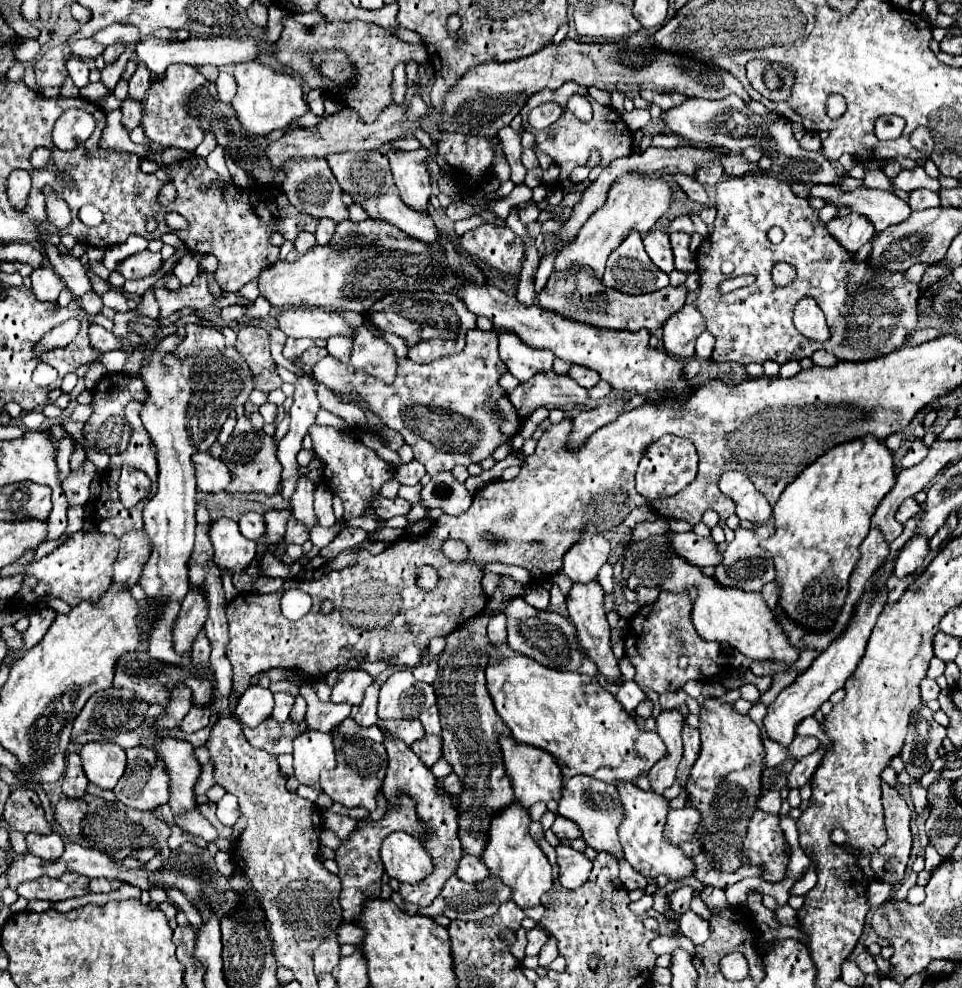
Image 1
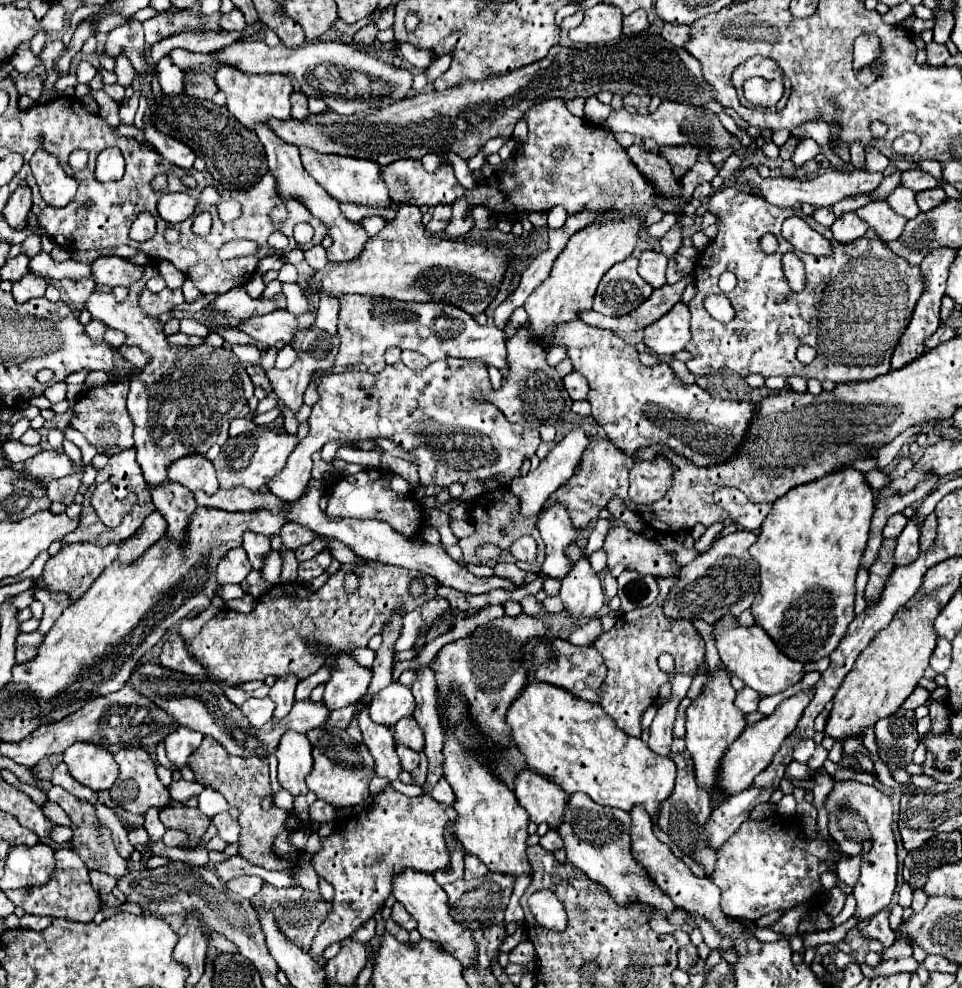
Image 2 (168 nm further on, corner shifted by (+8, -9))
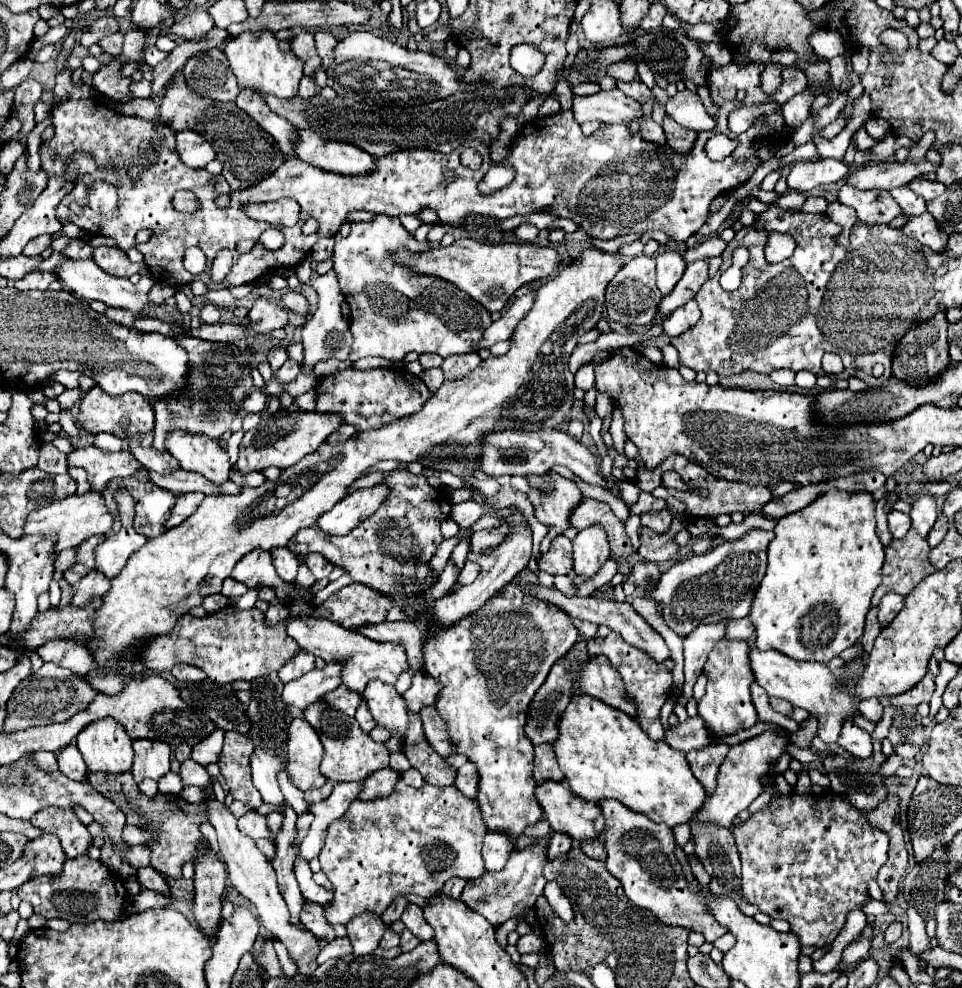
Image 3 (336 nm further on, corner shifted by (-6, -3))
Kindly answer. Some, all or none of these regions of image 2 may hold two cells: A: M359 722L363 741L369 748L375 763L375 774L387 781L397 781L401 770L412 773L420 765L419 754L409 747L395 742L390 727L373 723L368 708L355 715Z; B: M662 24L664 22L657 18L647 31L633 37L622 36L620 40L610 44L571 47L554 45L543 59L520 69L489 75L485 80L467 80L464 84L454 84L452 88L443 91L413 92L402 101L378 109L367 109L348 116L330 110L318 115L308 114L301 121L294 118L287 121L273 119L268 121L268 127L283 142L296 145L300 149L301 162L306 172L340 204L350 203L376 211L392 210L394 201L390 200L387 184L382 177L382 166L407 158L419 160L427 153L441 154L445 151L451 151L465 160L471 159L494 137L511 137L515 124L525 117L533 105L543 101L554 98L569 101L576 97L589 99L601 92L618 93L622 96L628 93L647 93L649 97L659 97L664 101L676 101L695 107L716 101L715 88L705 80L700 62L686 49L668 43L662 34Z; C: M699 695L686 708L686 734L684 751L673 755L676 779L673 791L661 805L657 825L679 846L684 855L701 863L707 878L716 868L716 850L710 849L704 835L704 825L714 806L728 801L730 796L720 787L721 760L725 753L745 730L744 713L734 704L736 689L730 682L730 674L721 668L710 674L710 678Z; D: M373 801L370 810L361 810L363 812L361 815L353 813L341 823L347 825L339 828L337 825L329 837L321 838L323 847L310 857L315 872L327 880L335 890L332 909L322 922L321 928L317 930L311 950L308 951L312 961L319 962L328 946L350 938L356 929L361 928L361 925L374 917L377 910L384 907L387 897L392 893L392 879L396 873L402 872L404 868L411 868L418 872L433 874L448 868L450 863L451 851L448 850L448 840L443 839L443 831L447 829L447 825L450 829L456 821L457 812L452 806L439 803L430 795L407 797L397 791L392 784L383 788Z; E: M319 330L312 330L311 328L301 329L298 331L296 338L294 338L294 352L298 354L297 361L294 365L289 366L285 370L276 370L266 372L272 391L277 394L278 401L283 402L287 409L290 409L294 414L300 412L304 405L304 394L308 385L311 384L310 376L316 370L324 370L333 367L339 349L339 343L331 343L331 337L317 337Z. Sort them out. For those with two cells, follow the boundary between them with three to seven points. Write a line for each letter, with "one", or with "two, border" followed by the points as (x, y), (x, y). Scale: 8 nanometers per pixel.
A: two, border (396, 742), (395, 752), (402, 769)
B: two, border (300, 149), (306, 147), (322, 153), (370, 159), (381, 166)
C: two, border (686, 747), (692, 760), (695, 783), (709, 795), (709, 802), (713, 806)
D: one
E: one

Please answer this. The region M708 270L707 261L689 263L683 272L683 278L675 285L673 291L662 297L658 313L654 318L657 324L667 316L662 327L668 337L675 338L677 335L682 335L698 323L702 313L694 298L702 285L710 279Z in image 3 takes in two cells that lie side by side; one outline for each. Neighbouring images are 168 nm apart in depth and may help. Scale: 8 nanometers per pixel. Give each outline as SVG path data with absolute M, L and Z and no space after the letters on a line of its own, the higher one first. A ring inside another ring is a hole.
M699 260L689 263L683 272L683 278L675 285L673 291L662 297L655 315L655 323L659 322L664 316L669 316L672 311L685 305L687 301L695 298L695 294L702 285L709 280L709 265L707 261Z
M694 298L690 299L685 305L672 311L665 321L663 321L664 334L670 338L682 335L683 332L691 329L691 327L694 327L698 323L701 314L697 300Z

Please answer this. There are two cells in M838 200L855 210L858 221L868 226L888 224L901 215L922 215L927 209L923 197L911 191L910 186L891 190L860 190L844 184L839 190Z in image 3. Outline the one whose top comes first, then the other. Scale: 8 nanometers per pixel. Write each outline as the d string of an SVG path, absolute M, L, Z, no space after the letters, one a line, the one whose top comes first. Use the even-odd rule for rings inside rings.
M844 184L839 190L838 200L855 210L858 221L868 226L888 224L904 215L889 190L860 190Z
M899 186L889 190L893 200L899 204L905 216L917 216L925 213L926 202L923 197L911 191L910 186Z

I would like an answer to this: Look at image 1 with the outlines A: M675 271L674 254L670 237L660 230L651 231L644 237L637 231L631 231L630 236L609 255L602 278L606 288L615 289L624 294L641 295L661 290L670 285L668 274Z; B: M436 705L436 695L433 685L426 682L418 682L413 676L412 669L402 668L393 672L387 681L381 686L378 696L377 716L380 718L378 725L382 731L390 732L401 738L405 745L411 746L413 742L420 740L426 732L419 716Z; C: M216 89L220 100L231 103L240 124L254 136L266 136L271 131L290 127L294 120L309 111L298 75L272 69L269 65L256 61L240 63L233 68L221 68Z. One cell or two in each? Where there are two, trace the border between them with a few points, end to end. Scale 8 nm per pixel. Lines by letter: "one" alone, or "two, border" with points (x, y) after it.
A: two, border (642, 237), (643, 249), (648, 257), (667, 274)
B: two, border (417, 719), (392, 718), (380, 721)
C: two, border (231, 68), (230, 72), (237, 87), (230, 99), (231, 102)

